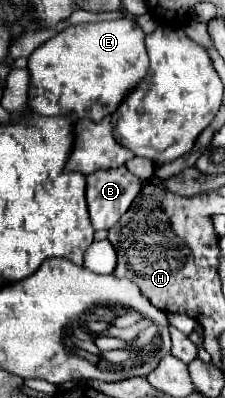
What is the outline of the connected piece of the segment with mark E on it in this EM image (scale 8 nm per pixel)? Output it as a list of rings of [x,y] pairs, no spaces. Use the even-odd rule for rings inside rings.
[[[113,20],[97,24],[83,22],[55,34],[29,56],[29,108],[43,116],[59,116],[73,112],[77,118],[91,118],[95,122],[113,114],[125,98],[125,94],[133,90],[133,86],[137,86],[149,70],[149,56],[143,38],[145,32],[133,20]]]

